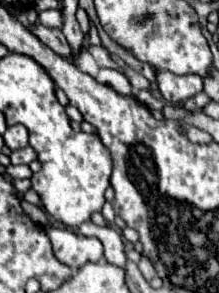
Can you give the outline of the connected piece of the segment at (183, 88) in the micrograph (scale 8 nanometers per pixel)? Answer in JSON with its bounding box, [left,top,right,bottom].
[157,70,203,104]

